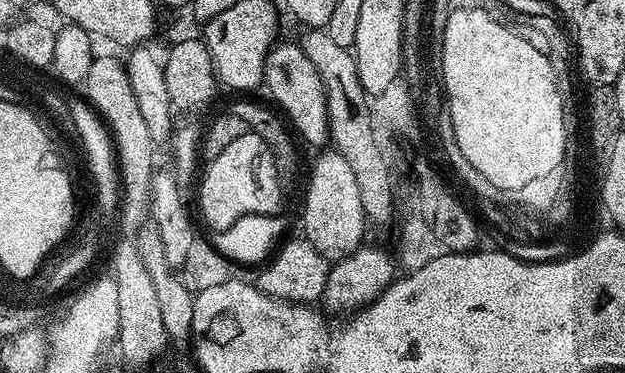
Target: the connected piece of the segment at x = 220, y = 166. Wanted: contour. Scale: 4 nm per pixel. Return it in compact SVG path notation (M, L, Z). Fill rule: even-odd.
M248 131L245 135L241 135L241 139L229 143L229 147L225 147L225 151L221 151L221 155L217 155L217 159L210 161L206 167L208 168L207 174L204 175L203 182L199 185L199 209L203 212L203 217L207 220L208 227L213 229L212 231L229 228L242 216L280 212L279 184L281 184L281 178L275 166L275 157L265 142L255 133Z

